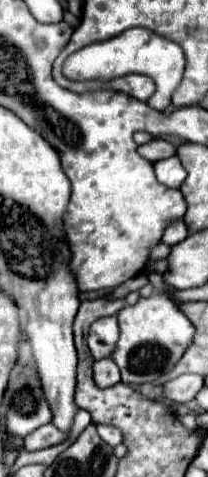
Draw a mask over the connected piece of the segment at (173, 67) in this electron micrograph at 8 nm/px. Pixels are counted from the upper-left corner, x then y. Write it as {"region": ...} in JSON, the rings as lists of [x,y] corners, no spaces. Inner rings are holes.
{"region":[[[129,28],[111,40],[85,46],[77,54],[71,54],[63,64],[63,74],[69,80],[77,80],[77,82],[85,82],[85,80],[109,82],[113,78],[127,76],[131,72],[147,74],[157,84],[157,92],[149,98],[147,104],[151,108],[165,110],[171,104],[171,94],[181,84],[183,68],[185,68],[185,56],[179,44],[145,28]]]}

